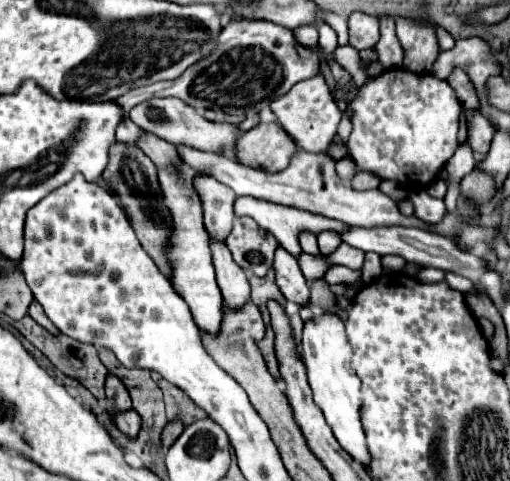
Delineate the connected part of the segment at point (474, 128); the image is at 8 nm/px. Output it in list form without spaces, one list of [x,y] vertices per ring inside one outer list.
[[[472,113],[466,125],[468,125],[468,141],[474,152],[488,153],[488,147],[494,135],[494,127],[490,127],[490,123],[484,117],[478,117],[478,113]]]

